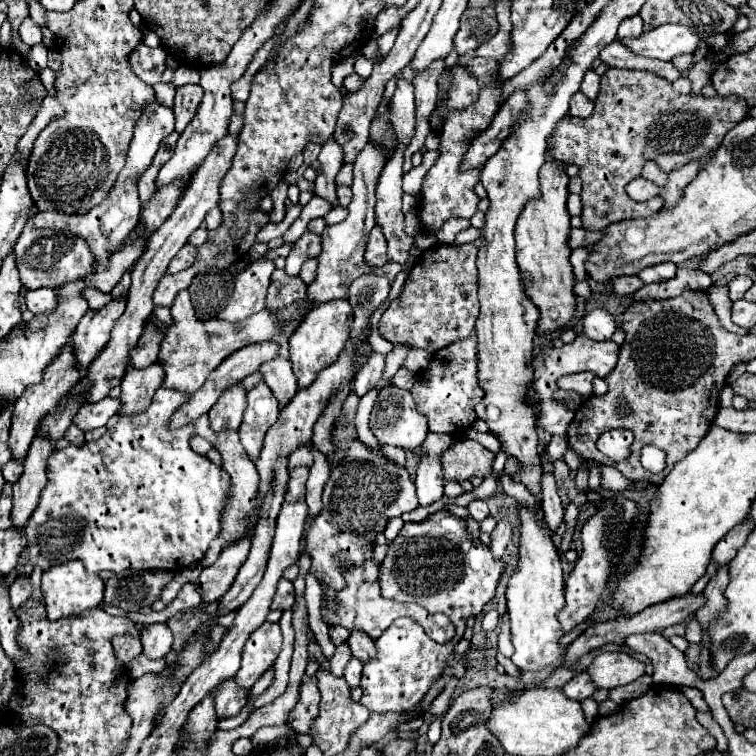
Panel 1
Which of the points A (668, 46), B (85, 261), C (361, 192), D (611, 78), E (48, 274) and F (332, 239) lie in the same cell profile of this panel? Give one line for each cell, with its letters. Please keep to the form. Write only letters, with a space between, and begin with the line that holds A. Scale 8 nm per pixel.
A
B E
C F
D

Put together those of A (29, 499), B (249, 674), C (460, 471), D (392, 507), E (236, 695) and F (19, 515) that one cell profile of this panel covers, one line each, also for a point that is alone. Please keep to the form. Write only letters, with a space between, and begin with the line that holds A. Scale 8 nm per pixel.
A F
B
C
D
E

